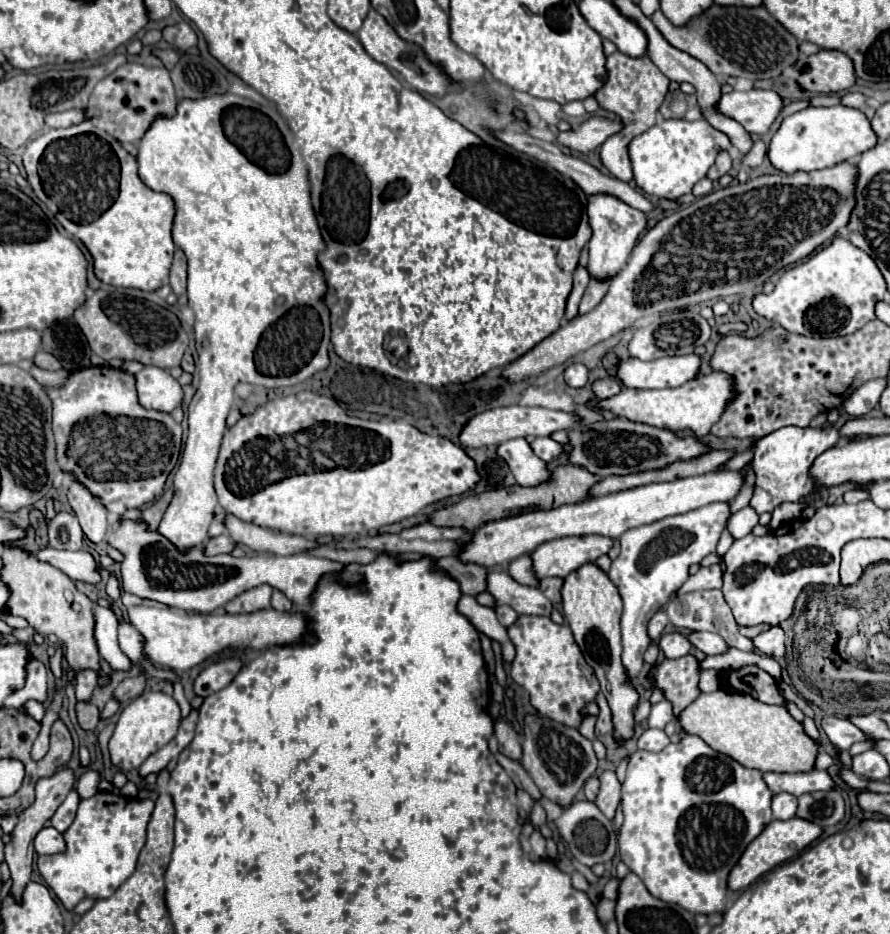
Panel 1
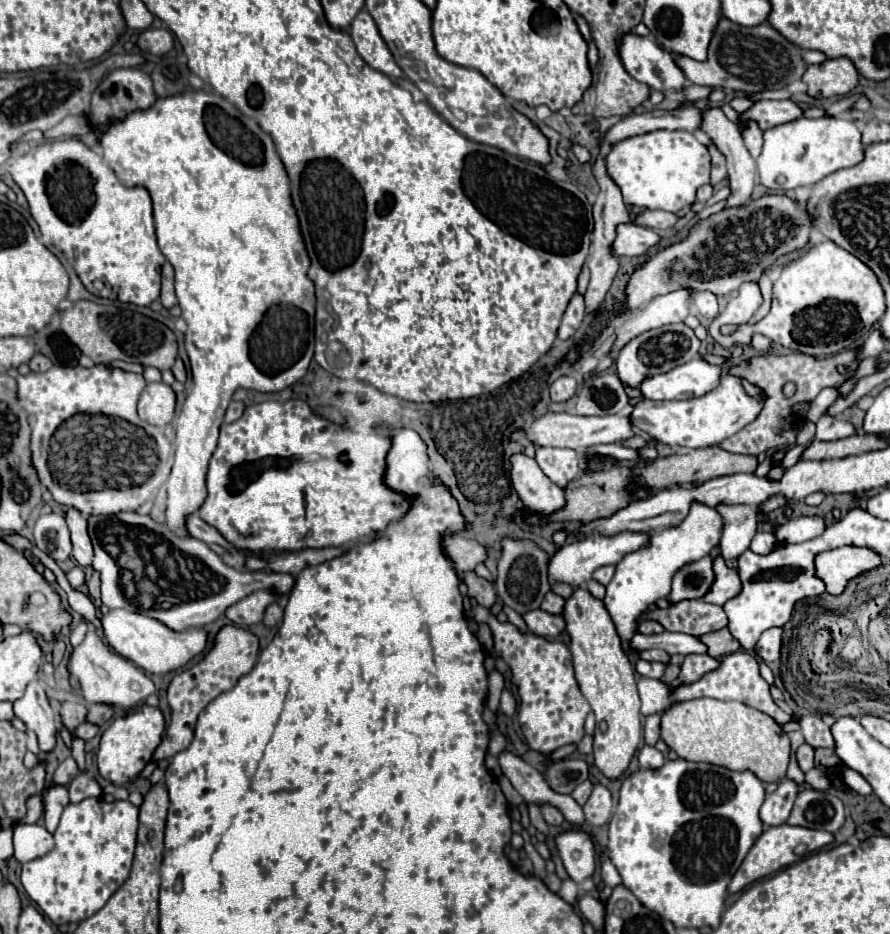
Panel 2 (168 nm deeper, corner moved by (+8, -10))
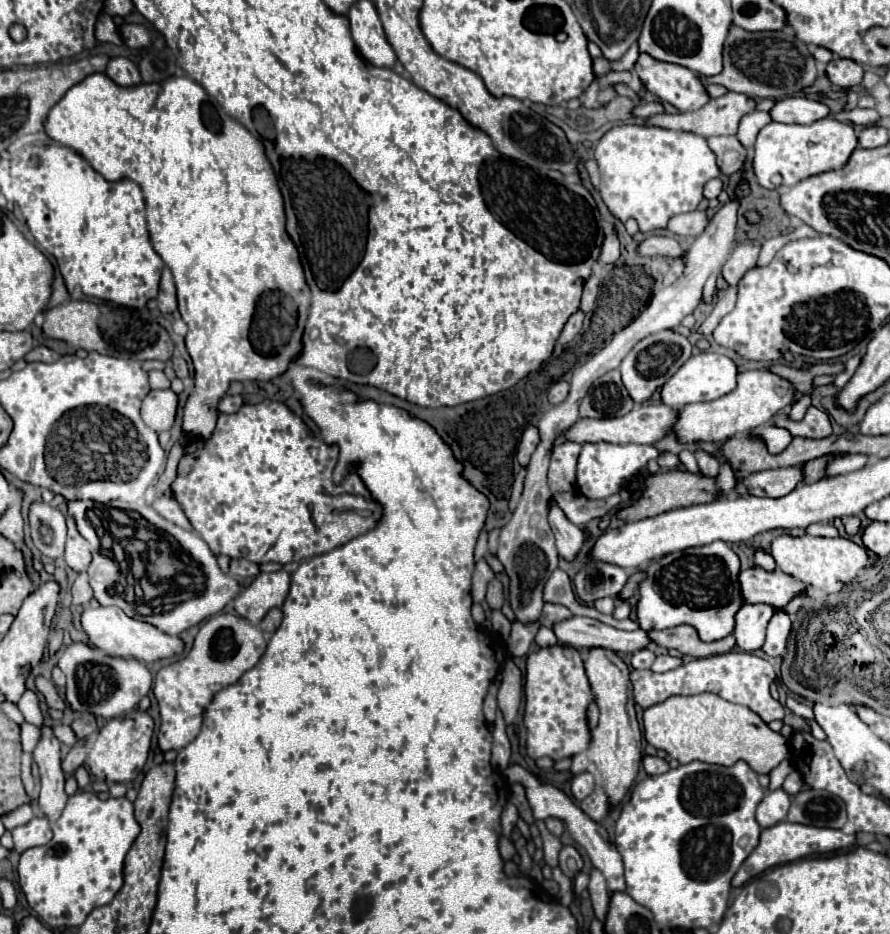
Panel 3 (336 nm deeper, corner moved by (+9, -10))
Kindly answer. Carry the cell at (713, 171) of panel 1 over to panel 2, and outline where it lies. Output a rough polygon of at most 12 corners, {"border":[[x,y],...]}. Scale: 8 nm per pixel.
{"border":[[709,142],[711,184],[717,186],[727,178],[727,160]]}

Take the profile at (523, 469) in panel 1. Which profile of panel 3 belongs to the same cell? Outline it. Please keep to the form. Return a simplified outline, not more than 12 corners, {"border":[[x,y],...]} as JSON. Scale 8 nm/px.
{"border":[[548,502],[548,524],[556,548],[574,560],[584,544],[584,534],[556,504]]}

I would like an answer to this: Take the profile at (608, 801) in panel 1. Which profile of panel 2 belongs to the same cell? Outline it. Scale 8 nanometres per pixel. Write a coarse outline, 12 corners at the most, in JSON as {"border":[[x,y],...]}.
{"border":[[597,784],[585,808],[587,822],[603,826],[613,808],[611,792]]}

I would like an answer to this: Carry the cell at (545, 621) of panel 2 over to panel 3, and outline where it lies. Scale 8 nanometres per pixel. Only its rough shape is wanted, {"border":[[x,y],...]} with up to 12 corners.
{"border":[[586,616],[552,626],[558,642],[632,654],[652,640]]}

